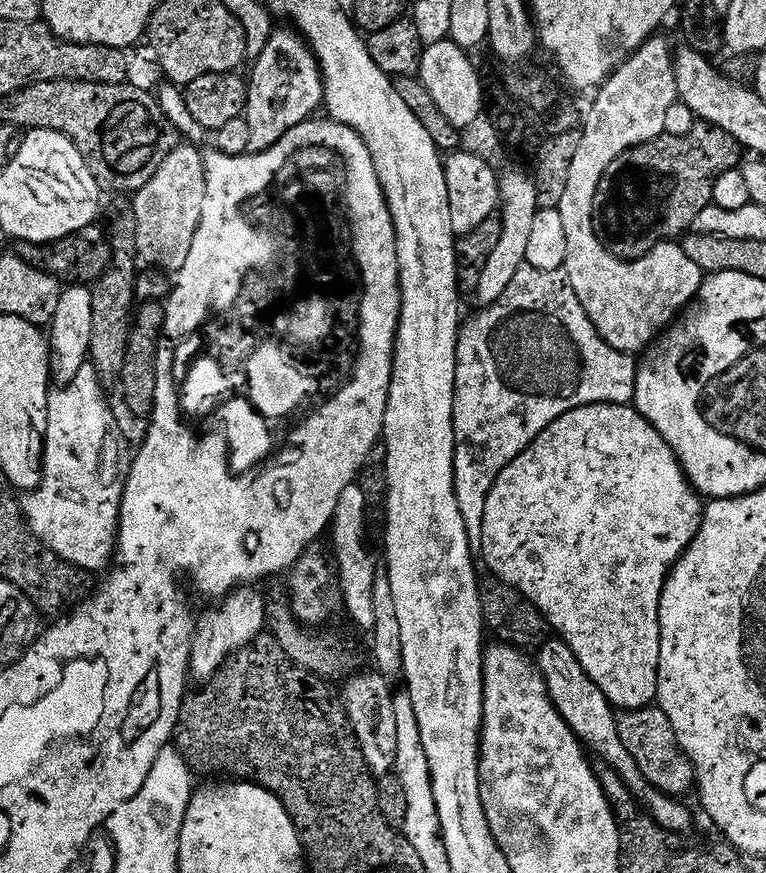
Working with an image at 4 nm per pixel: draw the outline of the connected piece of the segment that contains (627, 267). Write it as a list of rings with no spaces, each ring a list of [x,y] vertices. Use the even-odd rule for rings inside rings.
[[[653,35],[600,85],[595,96],[596,101],[593,102],[592,109],[586,112],[582,120],[578,154],[574,154],[574,162],[570,162],[566,194],[562,194],[562,202],[558,209],[560,225],[564,231],[564,245],[568,251],[566,275],[578,302],[586,310],[588,321],[596,327],[600,337],[614,350],[640,354],[695,300],[698,290],[704,285],[706,274],[698,270],[698,266],[694,266],[690,258],[686,258],[683,247],[676,242],[654,246],[650,254],[637,260],[619,260],[617,256],[612,256],[596,237],[592,225],[592,207],[602,174],[606,174],[606,166],[610,166],[614,158],[631,152],[640,144],[649,144],[659,136],[665,135],[666,110],[670,110],[670,106],[678,102],[674,48],[671,48],[662,37]]]

